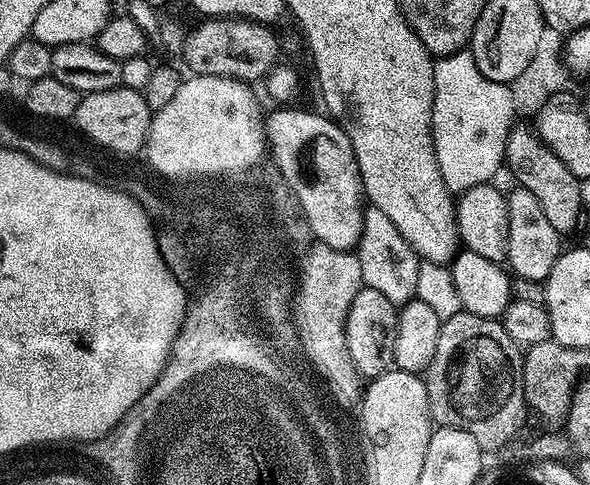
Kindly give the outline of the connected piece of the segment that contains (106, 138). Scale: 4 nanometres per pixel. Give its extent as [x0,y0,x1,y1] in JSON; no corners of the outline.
[71,85,153,155]

